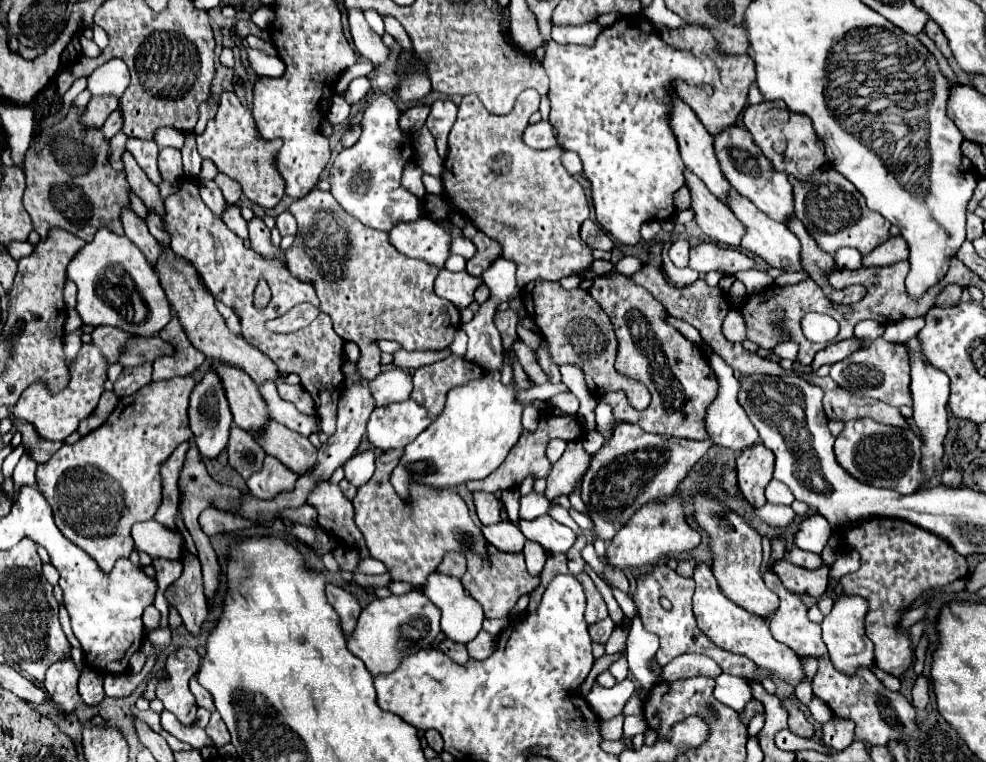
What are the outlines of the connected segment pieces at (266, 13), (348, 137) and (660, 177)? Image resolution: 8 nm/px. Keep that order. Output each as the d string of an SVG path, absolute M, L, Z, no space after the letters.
M261 4L259 8L251 15L252 22L262 29L267 29L270 27L274 19L274 10L271 7L263 4Z
M352 124L352 126L348 128L348 132L342 136L342 144L344 144L344 148L356 144L356 140L360 138L360 134L362 134L362 126L360 126L360 124Z
M636 14L622 16L614 26L604 28L592 46L560 46L550 40L542 66L550 78L550 122L556 130L558 144L564 150L576 152L584 164L584 174L592 182L596 220L618 242L634 246L640 242L640 226L644 222L668 220L676 212L672 196L684 186L684 162L668 126L668 100L664 90L674 78L700 84L704 76L702 64L690 52L664 46L660 32L642 14Z

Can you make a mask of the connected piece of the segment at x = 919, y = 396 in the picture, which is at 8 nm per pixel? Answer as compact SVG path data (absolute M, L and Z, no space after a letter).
M912 336L904 342L904 346L908 346L908 356L912 362L912 382L910 382L910 394L912 394L912 410L914 410L914 422L922 432L922 442L924 442L924 456L922 456L922 468L926 474L926 484L922 488L932 488L940 484L940 476L942 476L942 456L944 456L944 436L948 430L946 424L946 402L948 402L948 394L950 394L950 378L942 374L942 370L936 370L932 366L928 366L928 360L924 358L922 346L918 336Z

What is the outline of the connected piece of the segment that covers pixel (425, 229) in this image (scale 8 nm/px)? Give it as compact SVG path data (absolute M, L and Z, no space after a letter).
M422 216L414 222L400 222L398 226L394 226L390 230L390 242L392 246L410 256L410 258L416 258L416 260L424 260L426 264L432 264L432 266L438 266L438 268L444 268L444 262L450 258L450 242L452 242L452 236L434 220Z

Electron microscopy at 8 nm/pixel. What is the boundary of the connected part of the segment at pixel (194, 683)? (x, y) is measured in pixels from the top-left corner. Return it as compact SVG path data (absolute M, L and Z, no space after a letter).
M196 674L190 678L190 692L196 696L196 702L198 702L198 706L202 706L202 708L206 708L206 710L214 710L214 702L212 702L212 696L200 686L200 682L198 682L198 678L196 678Z

